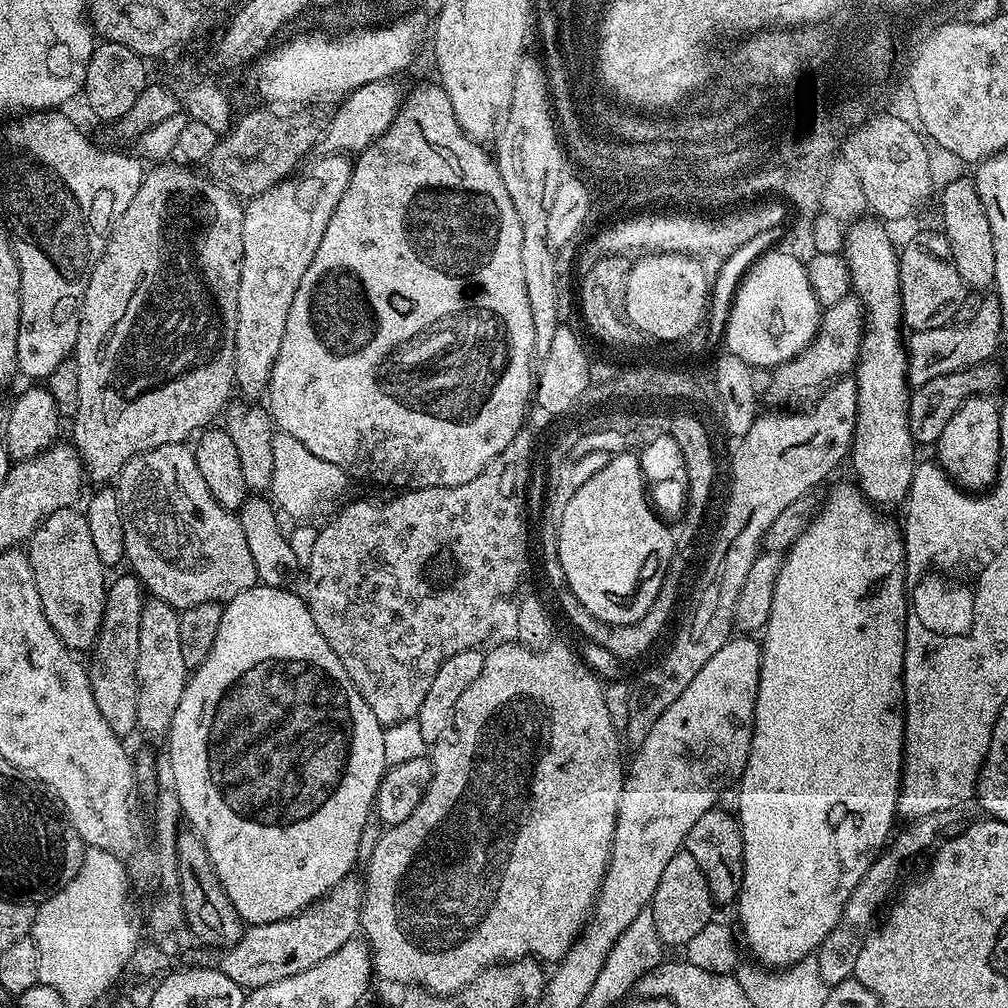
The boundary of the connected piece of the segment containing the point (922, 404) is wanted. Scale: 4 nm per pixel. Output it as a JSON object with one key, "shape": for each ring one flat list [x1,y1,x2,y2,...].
{"shape":[[996,362,973,364,971,368,964,368,961,372,944,374,942,378,932,378,930,382,919,385,912,392,912,401,908,417,910,418,910,434,917,445,935,445,936,439,942,434,946,422,954,418,954,410,962,406,964,400,971,396,992,396,1004,384,1004,372]]}

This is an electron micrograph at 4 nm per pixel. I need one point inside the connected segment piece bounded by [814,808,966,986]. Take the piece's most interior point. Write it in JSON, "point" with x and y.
{"point":[837,955]}

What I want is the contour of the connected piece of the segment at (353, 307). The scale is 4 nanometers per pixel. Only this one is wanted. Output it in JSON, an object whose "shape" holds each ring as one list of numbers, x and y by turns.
{"shape":[[439,83,420,84,412,93,403,97,398,114,394,122,382,133,369,148,355,157,350,174,350,186,346,186,346,194,338,201,338,206,326,222,326,234,322,234,322,243,318,245,318,251,310,261,306,274,302,274,302,282,298,282,298,291,294,294,294,302,290,302,290,314,286,317,286,334,282,334,282,350,278,350,278,358,274,362,272,377,268,383,266,393,266,407,272,417,273,425,279,431,290,434,311,450,323,458,325,462,334,462,334,466,345,470,353,470,364,480,373,480,376,484,389,484,392,490,411,490,414,488,449,488,450,486,462,486,462,482,470,482,470,478,478,478,482,470,502,450,510,446,510,442,525,427,524,415,528,412,528,400,534,396,534,321,530,315,530,298,526,298,526,277,522,271,522,222,518,222,518,210,514,210,514,202,510,202,510,194,506,194,506,185,502,183,500,171,496,169,496,161,490,155,483,143,471,140,458,126,458,118,454,118,454,106,450,106,450,98,446,96,446,90]]}

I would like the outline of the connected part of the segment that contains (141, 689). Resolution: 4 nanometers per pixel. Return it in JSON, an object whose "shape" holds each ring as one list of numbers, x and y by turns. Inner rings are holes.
{"shape":[[155,598,144,601,142,627,138,633,138,663,135,671,138,682,137,725,150,736,165,737,173,720,174,710,181,701,187,684,188,669,182,659,182,641,178,635,180,612]]}

